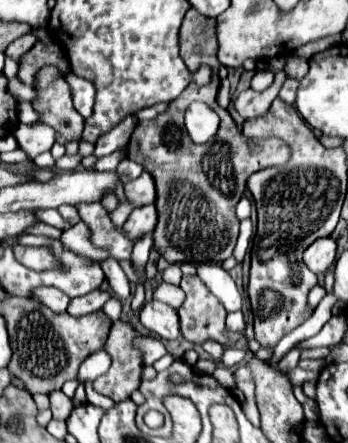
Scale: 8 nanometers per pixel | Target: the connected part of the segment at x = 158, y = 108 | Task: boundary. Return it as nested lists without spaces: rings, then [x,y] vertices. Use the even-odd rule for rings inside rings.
[[[158,103],[158,105],[152,105],[152,107],[146,107],[138,113],[138,119],[144,121],[144,119],[156,119],[160,113],[164,113],[168,109],[170,103]]]

